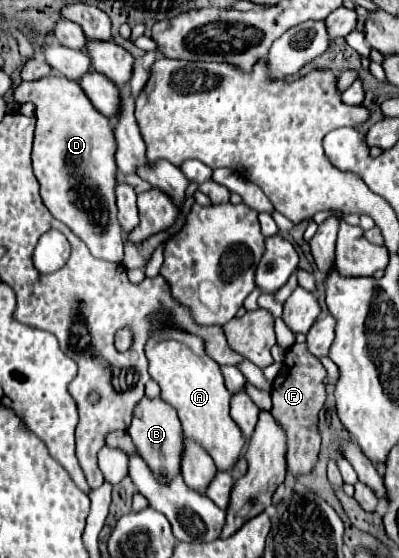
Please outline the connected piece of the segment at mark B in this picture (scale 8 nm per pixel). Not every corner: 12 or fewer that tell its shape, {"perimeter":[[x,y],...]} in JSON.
{"perimeter":[[143,396],[127,432],[157,474],[179,474],[183,430],[161,398]]}

